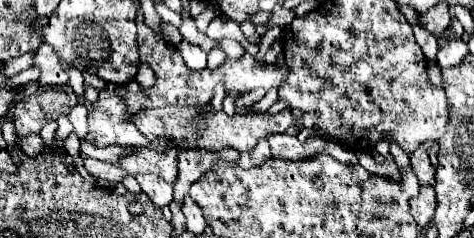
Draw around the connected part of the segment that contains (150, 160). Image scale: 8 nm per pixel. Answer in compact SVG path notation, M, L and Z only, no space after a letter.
M133 147L133 155L121 157L119 165L129 173L129 175L139 175L139 173L155 173L163 177L167 183L177 181L177 151L165 151L165 153L155 153L151 149L141 149Z

